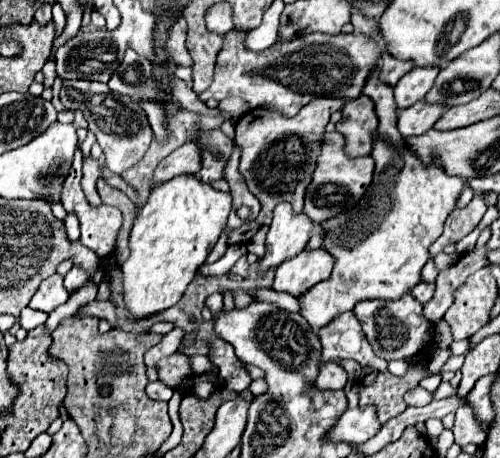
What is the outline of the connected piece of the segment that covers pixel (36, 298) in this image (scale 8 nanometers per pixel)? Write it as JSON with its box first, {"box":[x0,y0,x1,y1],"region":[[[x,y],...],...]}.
{"box":[30,274,68,312],"region":[[[52,274],[50,278],[46,278],[42,284],[40,284],[40,288],[38,288],[38,292],[32,296],[32,300],[30,300],[30,308],[34,308],[34,310],[42,310],[42,312],[52,312],[54,308],[58,308],[60,304],[64,304],[66,300],[68,300],[68,292],[66,292],[66,288],[62,286],[62,276],[60,274]]]}

